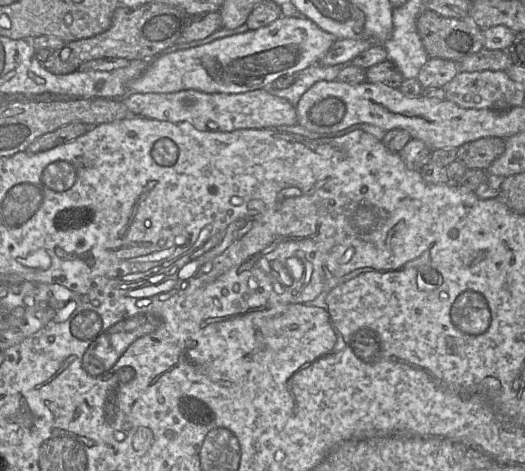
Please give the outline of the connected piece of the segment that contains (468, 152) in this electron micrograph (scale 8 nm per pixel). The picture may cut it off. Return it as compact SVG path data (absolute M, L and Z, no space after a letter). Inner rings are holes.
M485 137L467 142L457 149L457 160L468 169L487 170L505 151L505 139Z

